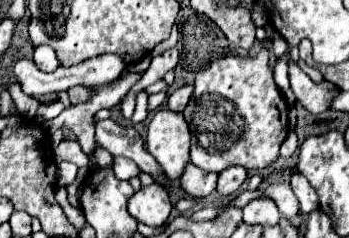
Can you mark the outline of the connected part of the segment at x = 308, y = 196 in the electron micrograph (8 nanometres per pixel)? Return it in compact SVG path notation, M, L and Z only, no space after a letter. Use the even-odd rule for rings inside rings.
M300 173L292 175L290 185L292 185L292 191L294 191L296 199L300 201L300 211L302 213L310 213L310 211L318 209L318 195L312 189L312 185Z

